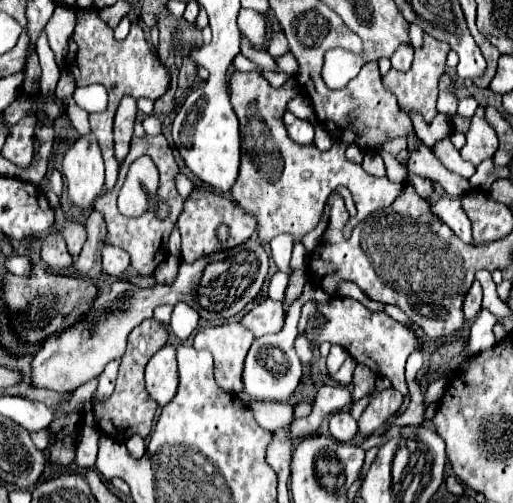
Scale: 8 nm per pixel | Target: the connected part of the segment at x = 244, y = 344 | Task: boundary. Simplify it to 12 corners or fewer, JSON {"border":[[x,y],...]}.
{"border":[[241,323],[205,327],[195,349],[211,351],[215,381],[239,395],[253,333]]}

